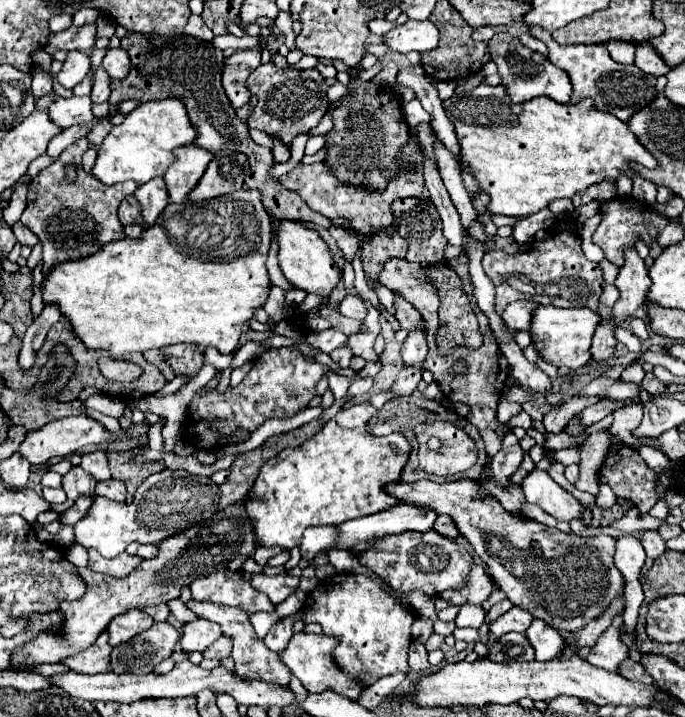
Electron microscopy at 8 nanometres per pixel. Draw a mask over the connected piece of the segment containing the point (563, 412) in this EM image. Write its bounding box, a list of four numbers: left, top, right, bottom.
[542,395,600,433]

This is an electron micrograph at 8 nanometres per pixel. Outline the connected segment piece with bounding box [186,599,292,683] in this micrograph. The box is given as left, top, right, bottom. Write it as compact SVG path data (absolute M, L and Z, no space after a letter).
M190 599L186 605L198 617L204 617L208 621L218 623L222 629L222 635L232 639L232 657L236 661L236 673L238 675L244 675L244 679L268 679L272 683L290 683L292 673L288 671L288 667L284 663L280 663L278 653L268 651L268 647L264 647L264 641L258 639L254 627L250 625L248 613L244 609L228 607L228 605L216 605L216 603L208 603L208 601L194 601L194 599Z

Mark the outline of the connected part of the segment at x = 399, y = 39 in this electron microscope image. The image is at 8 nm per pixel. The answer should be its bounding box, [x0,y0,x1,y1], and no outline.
[386,21,440,53]

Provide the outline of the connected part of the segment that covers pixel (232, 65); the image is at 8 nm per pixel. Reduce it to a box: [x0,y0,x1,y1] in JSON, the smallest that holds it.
[224,49,260,109]

